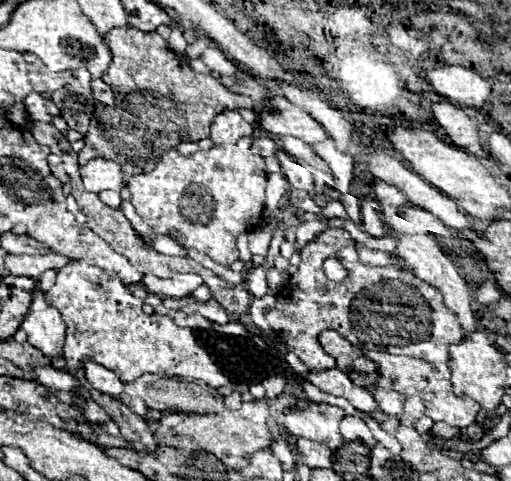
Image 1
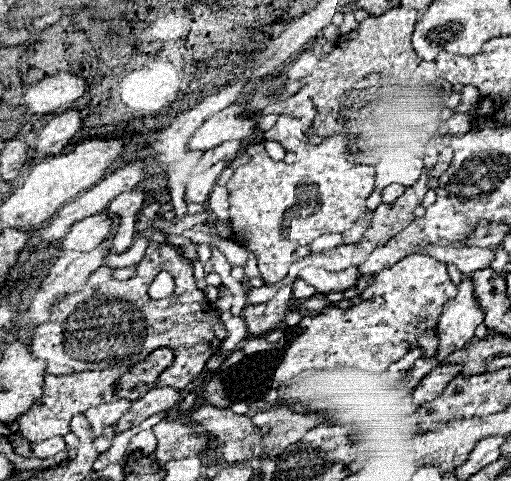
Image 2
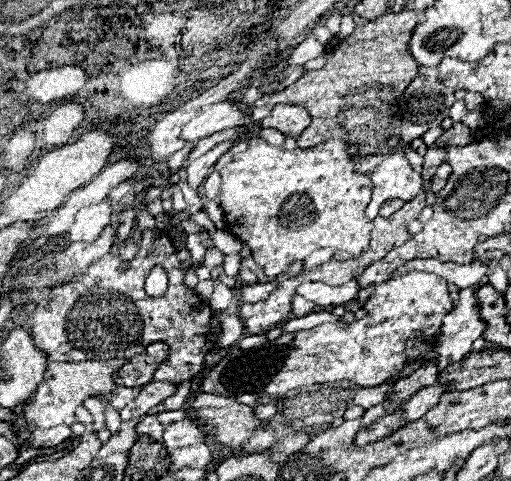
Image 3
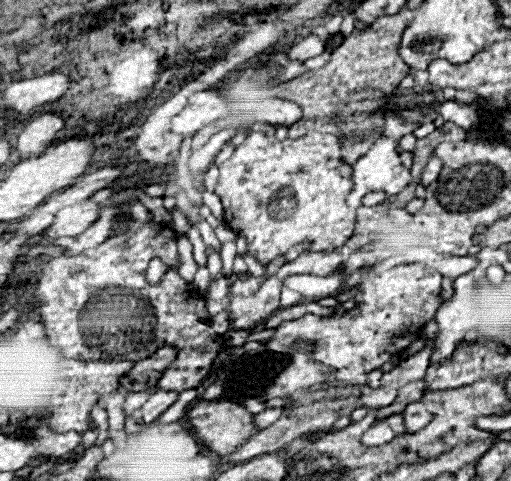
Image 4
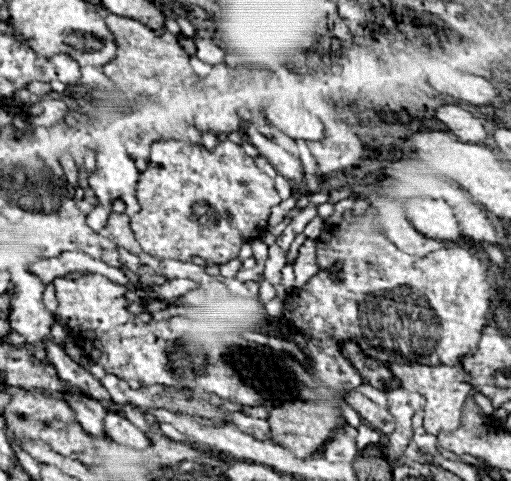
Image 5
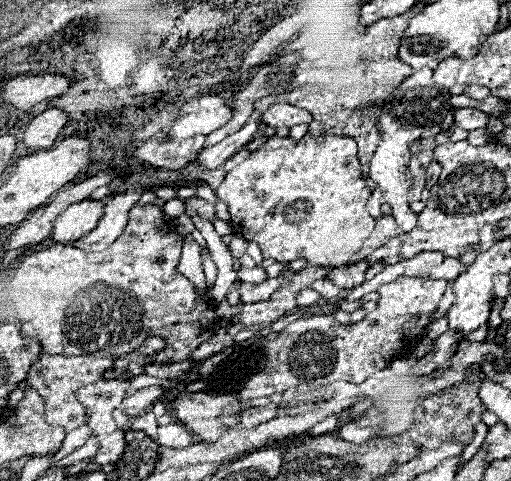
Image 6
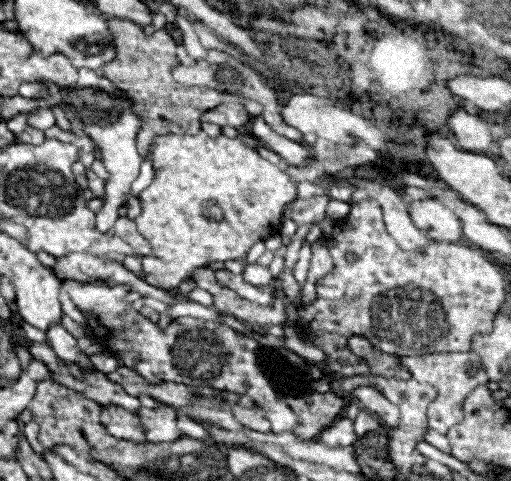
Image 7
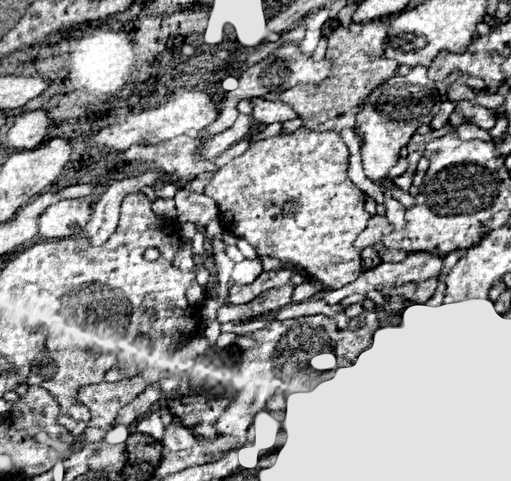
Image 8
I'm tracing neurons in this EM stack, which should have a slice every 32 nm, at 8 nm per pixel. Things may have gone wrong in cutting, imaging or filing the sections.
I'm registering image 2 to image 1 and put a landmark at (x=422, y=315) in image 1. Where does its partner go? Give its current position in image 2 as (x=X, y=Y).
(x=73, y=331)

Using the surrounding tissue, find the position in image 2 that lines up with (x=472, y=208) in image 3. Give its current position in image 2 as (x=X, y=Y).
(x=473, y=191)

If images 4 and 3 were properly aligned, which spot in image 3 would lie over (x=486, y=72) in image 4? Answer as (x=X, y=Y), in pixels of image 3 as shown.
(x=499, y=70)

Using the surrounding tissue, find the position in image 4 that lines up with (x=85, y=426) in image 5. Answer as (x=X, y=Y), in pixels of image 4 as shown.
(x=417, y=429)

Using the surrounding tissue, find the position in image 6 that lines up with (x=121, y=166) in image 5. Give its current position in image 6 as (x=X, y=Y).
(x=384, y=166)

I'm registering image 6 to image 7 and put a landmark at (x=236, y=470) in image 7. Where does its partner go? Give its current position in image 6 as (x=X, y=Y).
(x=274, y=470)

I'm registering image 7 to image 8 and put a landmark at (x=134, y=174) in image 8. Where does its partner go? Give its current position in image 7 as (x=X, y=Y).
(x=368, y=176)

